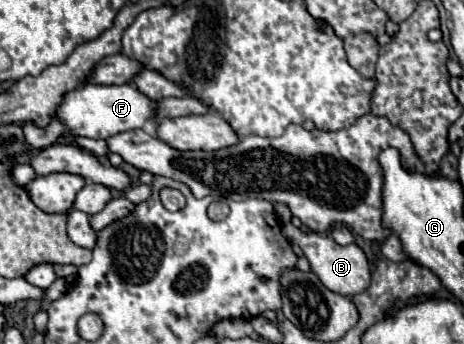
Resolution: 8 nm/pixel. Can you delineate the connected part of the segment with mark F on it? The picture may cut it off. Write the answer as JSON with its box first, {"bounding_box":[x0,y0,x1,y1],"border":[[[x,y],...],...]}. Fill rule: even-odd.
{"bounding_box":[57,84,159,138],"border":[[[83,84],[71,92],[65,94],[63,104],[57,108],[57,116],[65,122],[65,126],[75,136],[85,138],[111,138],[127,130],[141,128],[149,118],[157,114],[159,104],[151,98],[147,98],[135,84],[123,84],[123,86],[99,86],[99,84]]]}

